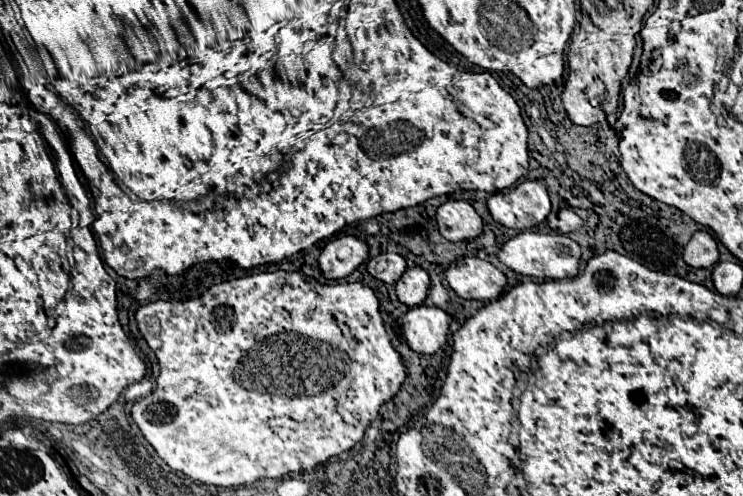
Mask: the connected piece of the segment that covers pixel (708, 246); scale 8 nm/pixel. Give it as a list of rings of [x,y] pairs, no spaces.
[[[695,232],[693,238],[683,248],[685,264],[693,268],[711,268],[719,260],[717,242],[707,232]]]

